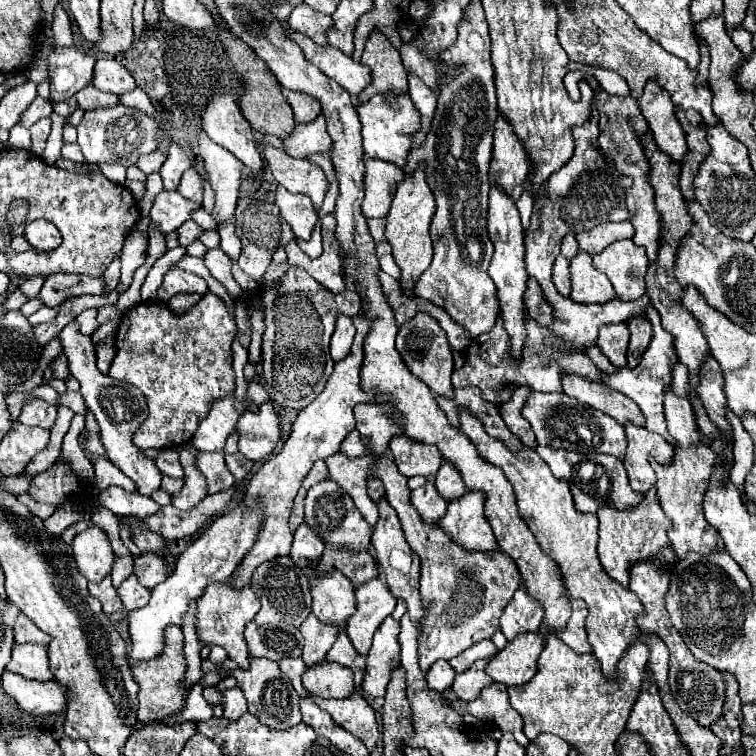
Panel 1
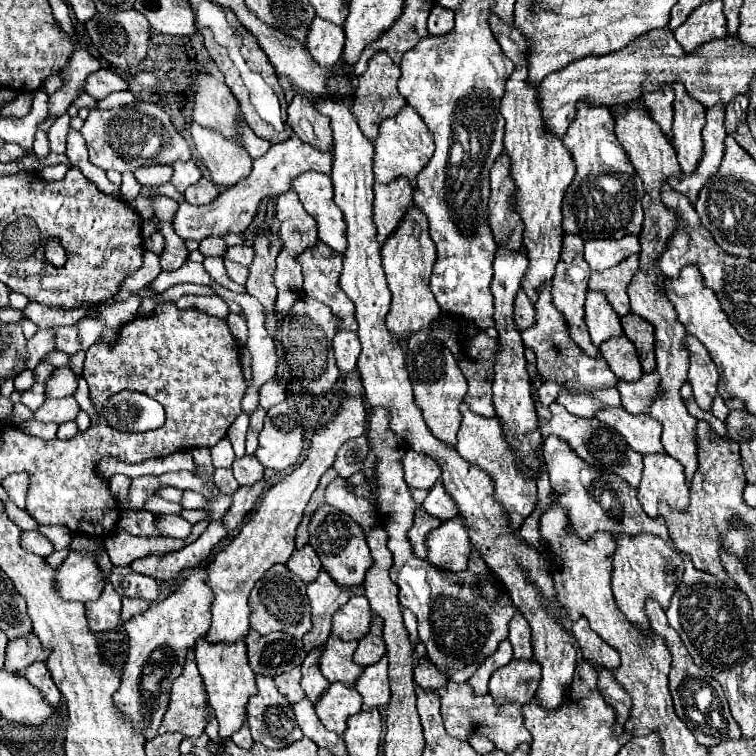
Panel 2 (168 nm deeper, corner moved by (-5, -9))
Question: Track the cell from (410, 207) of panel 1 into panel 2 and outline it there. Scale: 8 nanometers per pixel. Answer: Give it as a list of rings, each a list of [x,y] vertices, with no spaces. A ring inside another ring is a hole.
[[[413,206],[403,218],[403,222],[399,224],[399,228],[395,230],[395,234],[381,248],[383,270],[393,296],[391,310],[387,314],[387,328],[391,328],[391,332],[399,340],[407,340],[413,332],[419,332],[431,326],[441,314],[439,304],[435,302],[435,296],[429,290],[429,276],[435,264],[435,258],[437,254],[435,254],[435,244],[429,236],[427,218],[417,206]]]

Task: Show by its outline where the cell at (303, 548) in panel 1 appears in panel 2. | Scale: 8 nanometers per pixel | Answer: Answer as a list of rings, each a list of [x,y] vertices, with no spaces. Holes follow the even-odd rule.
[[[307,544],[305,548],[295,550],[291,554],[291,558],[287,560],[287,568],[293,574],[297,574],[303,582],[313,582],[321,570],[321,562],[319,562],[315,550]]]

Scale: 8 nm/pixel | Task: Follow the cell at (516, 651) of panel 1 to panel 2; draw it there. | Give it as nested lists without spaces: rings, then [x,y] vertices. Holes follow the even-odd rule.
[[[511,660],[507,666],[501,666],[499,670],[493,672],[491,682],[489,682],[489,694],[495,698],[497,706],[505,704],[505,700],[517,702],[517,704],[527,704],[533,700],[539,682],[541,682],[539,662],[535,662],[535,660]]]

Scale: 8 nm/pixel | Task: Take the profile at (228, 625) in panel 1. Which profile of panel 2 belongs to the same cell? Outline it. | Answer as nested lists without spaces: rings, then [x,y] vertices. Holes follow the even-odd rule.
[[[201,638],[195,646],[195,660],[197,660],[197,668],[203,676],[205,688],[207,688],[209,706],[213,708],[213,714],[219,722],[219,736],[231,738],[231,734],[237,732],[239,726],[243,726],[243,722],[247,718],[247,702],[251,696],[255,696],[255,690],[257,690],[255,674],[247,662],[245,642],[237,640],[233,644],[225,644],[225,642],[209,644]]]

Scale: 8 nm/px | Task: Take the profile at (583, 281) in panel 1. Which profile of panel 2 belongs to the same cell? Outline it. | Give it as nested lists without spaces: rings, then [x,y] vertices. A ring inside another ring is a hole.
[[[587,292],[585,300],[585,322],[595,346],[603,344],[609,338],[623,336],[623,328],[615,310],[601,292]]]

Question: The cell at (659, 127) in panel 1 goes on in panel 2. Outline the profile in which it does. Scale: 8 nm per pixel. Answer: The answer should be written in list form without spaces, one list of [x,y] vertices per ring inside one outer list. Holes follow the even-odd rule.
[[[665,86],[663,90],[645,92],[643,94],[643,104],[651,112],[651,118],[661,126],[661,130],[667,134],[671,140],[671,124],[673,124],[673,101],[674,91],[670,86]]]

